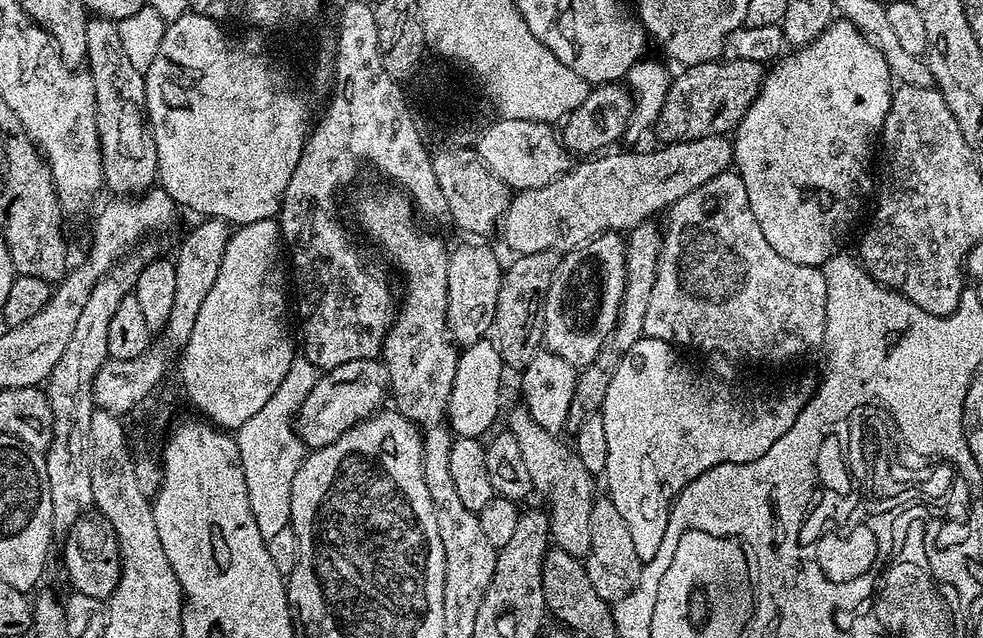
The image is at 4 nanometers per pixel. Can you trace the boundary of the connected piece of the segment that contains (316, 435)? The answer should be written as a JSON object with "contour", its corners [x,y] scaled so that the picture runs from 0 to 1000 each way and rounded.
{"contour":[[[386,563],[348,567],[348,574],[333,578],[301,644],[299,669],[303,687],[313,705],[336,699],[336,693],[346,687],[352,674],[388,644],[395,613],[395,588]]]}

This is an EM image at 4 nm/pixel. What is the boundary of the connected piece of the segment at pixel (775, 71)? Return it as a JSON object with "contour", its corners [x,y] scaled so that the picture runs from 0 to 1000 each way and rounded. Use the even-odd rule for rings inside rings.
{"contour":[[[858,28],[847,30],[827,69],[805,85],[795,86],[778,111],[769,158],[744,215],[745,255],[759,292],[763,329],[779,367],[779,379],[796,404],[829,420],[854,390],[855,375],[879,326],[879,312],[887,295],[883,262],[888,262],[889,227],[907,165],[909,121],[891,69]]]}

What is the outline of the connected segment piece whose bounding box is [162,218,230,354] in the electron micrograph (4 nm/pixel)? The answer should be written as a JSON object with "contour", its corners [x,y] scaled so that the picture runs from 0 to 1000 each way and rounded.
{"contour":[[[208,342],[203,353],[183,382],[177,400],[179,428],[177,429],[177,486],[173,486],[171,509],[165,517],[165,527],[171,531],[171,545],[176,555],[182,553],[189,542],[193,524],[197,524],[197,498],[201,498],[201,486],[205,486],[205,472],[214,461],[214,448],[218,448],[218,436],[222,436],[222,417],[226,417],[226,398],[230,392],[230,379],[234,357],[229,346]]]}

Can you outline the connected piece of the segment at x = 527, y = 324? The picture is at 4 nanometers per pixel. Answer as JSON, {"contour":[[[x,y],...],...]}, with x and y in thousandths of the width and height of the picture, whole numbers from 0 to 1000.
{"contour":[[[567,397],[526,400],[521,415],[512,422],[507,455],[507,486],[499,519],[514,578],[531,580],[551,549],[553,536],[553,469],[566,428]]]}

